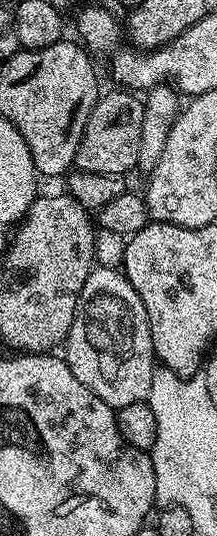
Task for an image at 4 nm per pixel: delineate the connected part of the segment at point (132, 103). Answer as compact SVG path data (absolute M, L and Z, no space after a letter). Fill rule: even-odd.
M115 90L108 92L97 99L96 104L90 110L90 118L86 118L86 126L82 130L82 138L78 142L75 167L82 172L90 174L106 174L107 176L127 177L131 168L137 167L136 159L142 142L142 118L144 117L144 105L139 95L128 90Z

